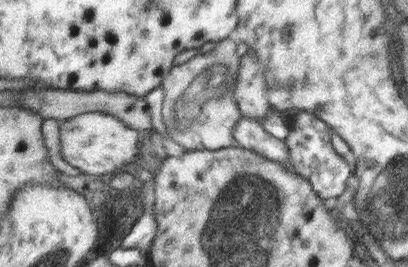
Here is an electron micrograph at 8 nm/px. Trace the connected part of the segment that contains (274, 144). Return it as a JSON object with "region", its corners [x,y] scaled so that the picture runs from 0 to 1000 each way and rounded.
{"region":[[[591,434],[569,476],[569,509],[583,554],[610,558],[650,596],[681,603],[711,625],[696,524],[676,521],[650,494],[635,449]]]}

